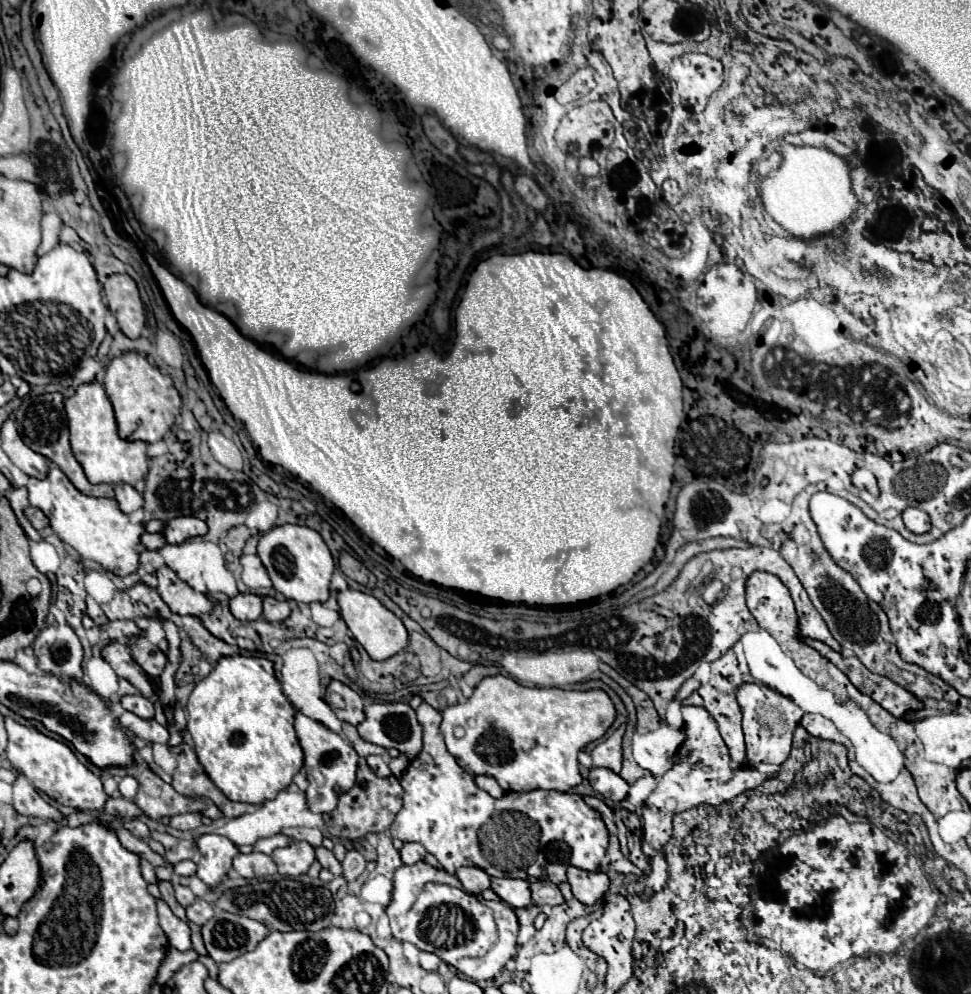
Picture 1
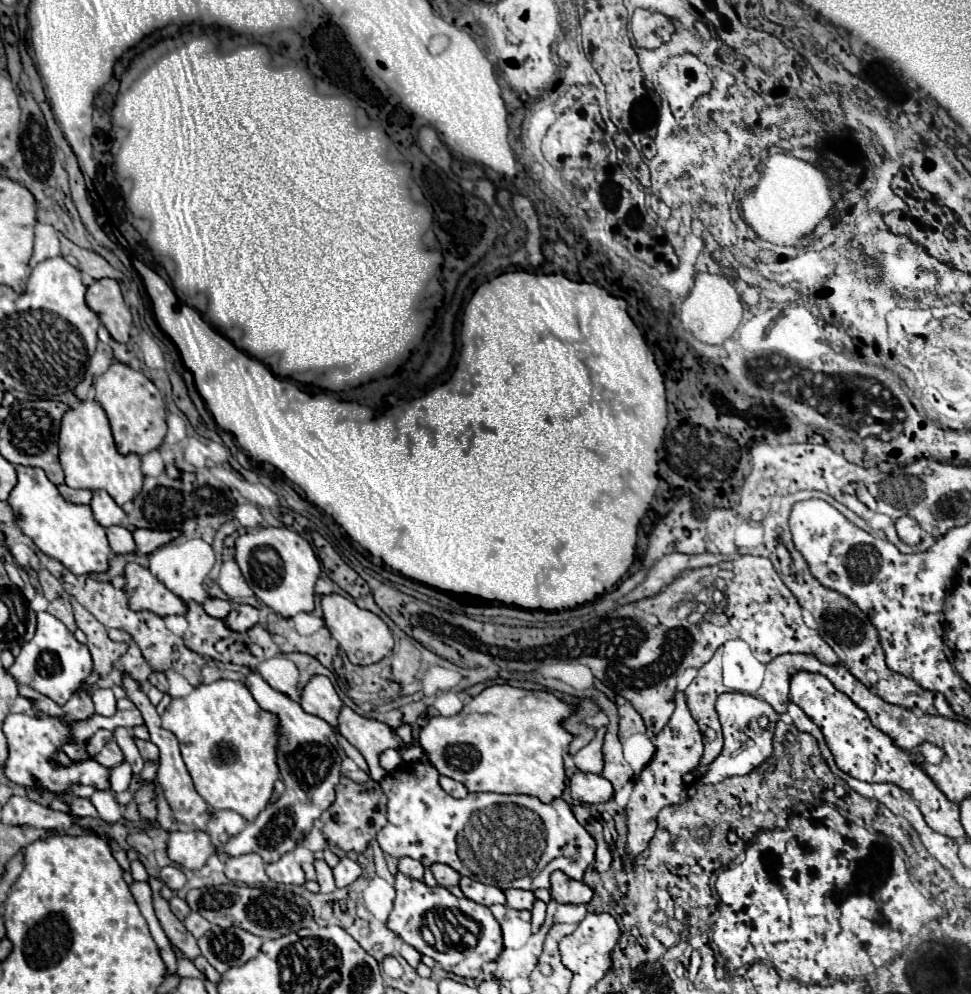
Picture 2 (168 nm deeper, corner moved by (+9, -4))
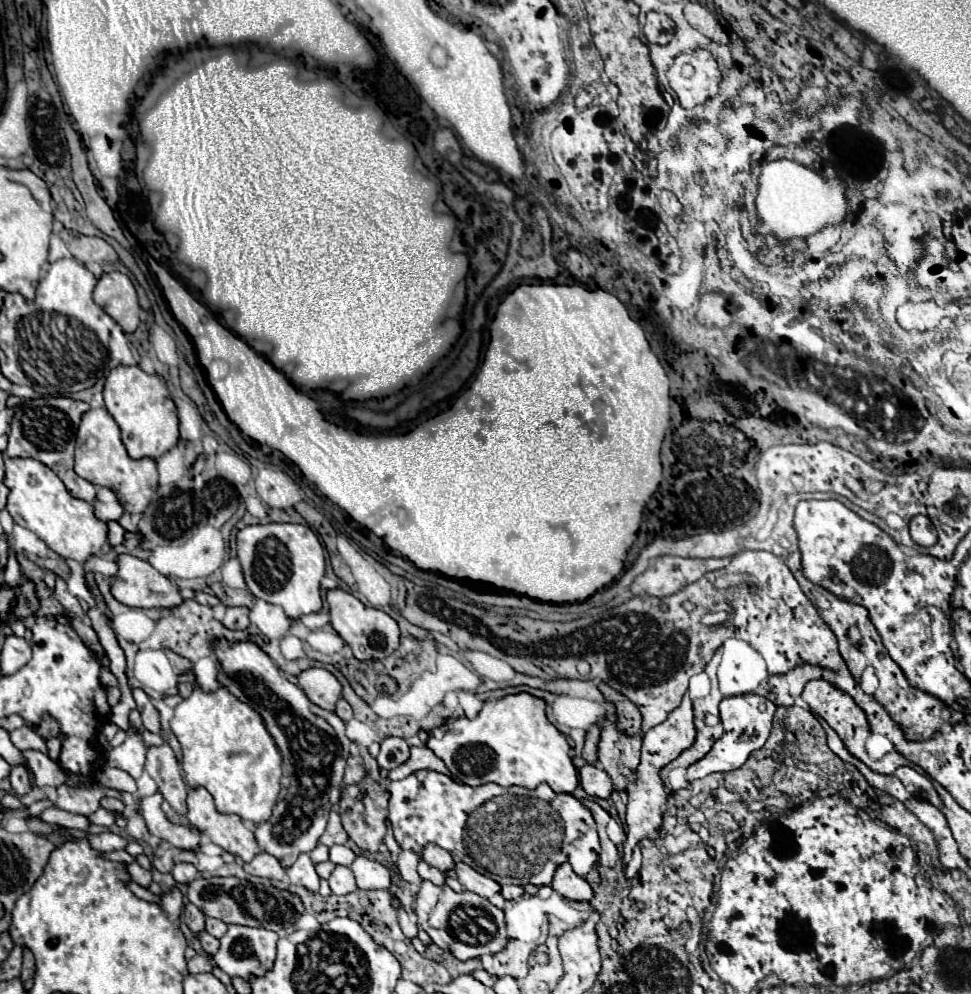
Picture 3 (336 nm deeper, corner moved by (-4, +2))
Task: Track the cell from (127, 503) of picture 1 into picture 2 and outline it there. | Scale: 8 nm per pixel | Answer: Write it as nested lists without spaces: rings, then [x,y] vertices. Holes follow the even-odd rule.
[[[94,490],[92,494],[94,494],[94,498],[90,502],[90,508],[94,512],[96,522],[102,528],[120,524],[124,520],[124,516],[126,516],[124,510],[120,506],[116,506],[116,502],[110,498],[110,494],[106,490]]]

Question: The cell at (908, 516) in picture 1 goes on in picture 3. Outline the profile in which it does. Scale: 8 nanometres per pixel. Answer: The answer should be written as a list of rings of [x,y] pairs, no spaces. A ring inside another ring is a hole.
[[[915,516],[909,522],[909,530],[911,530],[911,538],[915,540],[915,544],[919,546],[933,546],[937,542],[937,530],[931,524],[929,516]]]

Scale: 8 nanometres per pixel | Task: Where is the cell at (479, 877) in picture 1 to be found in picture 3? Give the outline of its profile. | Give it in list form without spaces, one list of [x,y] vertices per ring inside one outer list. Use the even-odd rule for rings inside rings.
[[[427,844],[425,850],[423,850],[423,854],[421,854],[421,858],[425,858],[425,862],[429,866],[433,866],[433,868],[437,868],[441,872],[453,870],[453,864],[455,864],[453,856],[449,856],[449,852],[445,852],[443,848],[439,848],[435,844]]]

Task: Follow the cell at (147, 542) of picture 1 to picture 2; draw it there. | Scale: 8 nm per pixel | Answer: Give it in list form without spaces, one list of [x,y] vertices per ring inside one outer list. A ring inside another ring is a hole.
[[[122,526],[106,528],[106,538],[108,538],[108,544],[110,544],[114,554],[130,554],[136,550],[132,534]]]

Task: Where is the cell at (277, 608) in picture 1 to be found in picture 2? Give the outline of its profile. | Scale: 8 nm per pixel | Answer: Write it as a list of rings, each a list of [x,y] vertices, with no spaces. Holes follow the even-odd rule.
[[[244,604],[234,606],[230,614],[224,618],[224,624],[234,632],[250,630],[256,622],[258,622],[258,610],[252,606],[244,606]]]

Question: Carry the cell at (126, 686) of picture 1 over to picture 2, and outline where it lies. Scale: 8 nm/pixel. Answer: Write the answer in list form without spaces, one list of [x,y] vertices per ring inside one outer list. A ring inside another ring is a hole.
[[[96,690],[92,694],[94,710],[100,716],[112,716],[114,714],[114,692],[112,690]]]

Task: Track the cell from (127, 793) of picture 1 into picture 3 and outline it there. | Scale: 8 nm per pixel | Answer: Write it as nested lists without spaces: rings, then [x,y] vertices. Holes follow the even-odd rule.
[[[135,732],[127,736],[127,740],[121,746],[107,752],[105,764],[111,768],[121,768],[137,780],[143,774],[143,766],[145,766],[145,746],[139,734]]]

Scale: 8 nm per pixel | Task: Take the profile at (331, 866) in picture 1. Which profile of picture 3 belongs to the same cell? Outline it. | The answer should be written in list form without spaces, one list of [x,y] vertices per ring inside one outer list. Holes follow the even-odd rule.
[[[335,866],[335,870],[329,876],[329,886],[331,886],[333,894],[349,894],[349,892],[357,890],[353,872],[347,866]]]

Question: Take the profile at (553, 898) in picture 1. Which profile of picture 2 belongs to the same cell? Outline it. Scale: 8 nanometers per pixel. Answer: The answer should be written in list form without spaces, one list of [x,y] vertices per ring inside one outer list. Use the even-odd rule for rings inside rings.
[[[510,888],[510,890],[504,890],[506,894],[506,906],[508,908],[516,908],[516,910],[532,910],[532,904],[534,904],[534,894],[532,892],[526,892],[526,890],[516,890],[516,888]]]

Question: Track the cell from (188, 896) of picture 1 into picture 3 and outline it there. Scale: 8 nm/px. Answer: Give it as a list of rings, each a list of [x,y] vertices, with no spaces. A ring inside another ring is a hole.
[[[185,904],[185,908],[183,908],[183,916],[185,916],[185,922],[187,922],[187,926],[195,932],[195,934],[199,934],[203,928],[205,928],[205,924],[203,924],[203,920],[205,920],[205,914],[195,906],[195,904]]]

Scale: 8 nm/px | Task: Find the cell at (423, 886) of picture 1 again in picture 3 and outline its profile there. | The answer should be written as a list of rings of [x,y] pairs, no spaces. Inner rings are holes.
[[[423,880],[415,896],[415,914],[417,926],[425,930],[439,948],[449,950],[459,960],[473,960],[485,954],[497,954],[505,948],[509,940],[503,910],[493,906],[487,898],[481,898],[467,890],[455,892],[447,884],[435,886],[429,880]]]

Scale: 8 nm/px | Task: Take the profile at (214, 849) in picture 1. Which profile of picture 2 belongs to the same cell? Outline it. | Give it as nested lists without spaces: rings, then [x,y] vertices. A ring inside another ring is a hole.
[[[172,830],[172,832],[168,832],[166,852],[168,852],[168,858],[178,862],[180,866],[198,870],[214,854],[214,846],[212,846],[212,840],[206,832]]]

